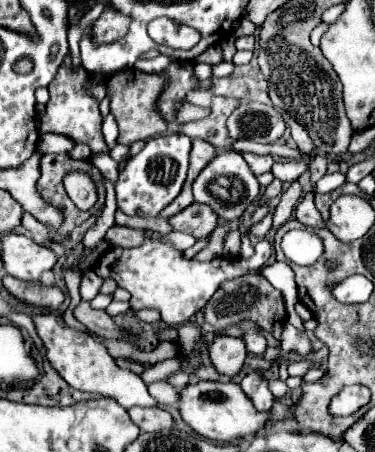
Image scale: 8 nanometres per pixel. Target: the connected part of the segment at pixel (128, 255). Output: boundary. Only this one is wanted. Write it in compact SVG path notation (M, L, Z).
M146 230L144 232L144 242L136 248L122 248L122 246L110 246L98 266L98 270L108 268L108 278L112 278L120 288L128 290L132 300L130 306L132 310L140 308L158 308L162 314L162 322L168 328L178 328L186 324L198 310L204 308L204 304L212 298L216 288L230 278L242 276L246 272L256 272L260 270L266 260L270 258L272 248L268 240L260 240L256 244L256 252L250 260L242 258L214 258L210 262L198 262L198 260L188 260L178 252L170 242L162 240L162 234L156 230Z

